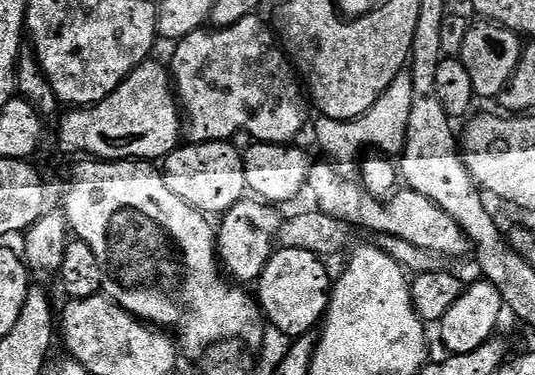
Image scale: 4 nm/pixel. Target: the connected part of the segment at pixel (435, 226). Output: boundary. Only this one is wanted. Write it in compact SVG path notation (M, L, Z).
M312 164L309 169L309 185L315 188L315 201L318 212L329 215L333 219L341 219L352 227L360 225L363 229L372 229L375 235L388 233L394 237L405 239L415 247L421 247L430 253L438 253L440 258L463 257L469 253L469 242L463 229L433 199L425 199L417 191L406 187L400 188L385 202L378 201L372 193L367 192L358 180L350 181L338 173L334 164Z

